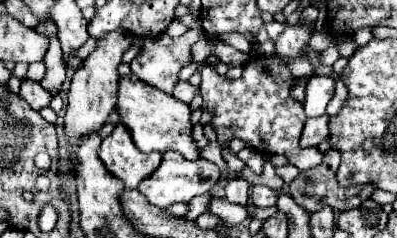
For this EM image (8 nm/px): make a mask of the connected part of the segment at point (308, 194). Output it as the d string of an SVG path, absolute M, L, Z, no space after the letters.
M330 149L322 163L314 169L308 169L308 171L302 171L300 177L296 181L290 183L290 193L294 197L294 201L298 201L298 205L302 205L304 211L308 213L314 213L314 211L320 211L324 205L330 205L332 209L338 209L338 211L346 211L350 207L358 207L362 201L366 201L370 197L370 193L374 191L372 185L354 185L354 187L340 187L340 183L336 181L336 171L338 171L338 165L340 165L340 155L338 151Z

